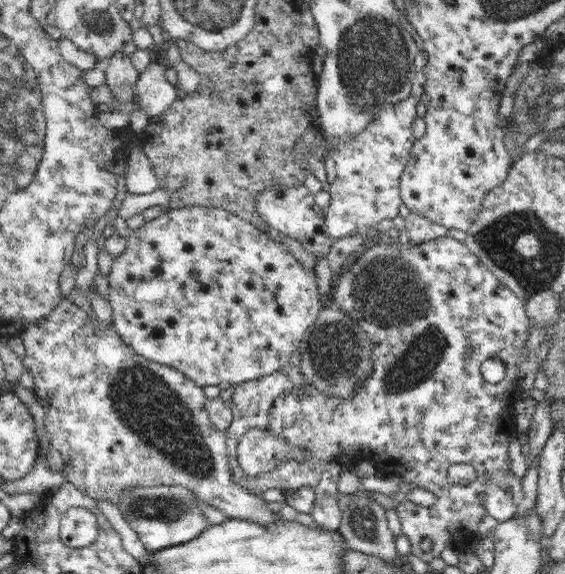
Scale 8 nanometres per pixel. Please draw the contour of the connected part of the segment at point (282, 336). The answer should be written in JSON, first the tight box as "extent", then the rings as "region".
{"extent":[107,206,324,388],"region":[[[184,206],[161,213],[154,220],[145,221],[136,232],[131,232],[131,236],[127,237],[126,248],[118,258],[113,259],[107,278],[108,298],[113,308],[112,325],[122,340],[140,357],[180,370],[180,373],[202,388],[217,386],[222,382],[229,382],[231,386],[236,386],[283,370],[288,366],[292,354],[299,348],[308,327],[314,324],[324,307],[319,296],[315,273],[302,268],[296,257],[290,250],[287,251],[282,243],[272,239],[268,233],[255,227],[251,222],[234,214],[228,206],[211,209],[204,206]]]}

